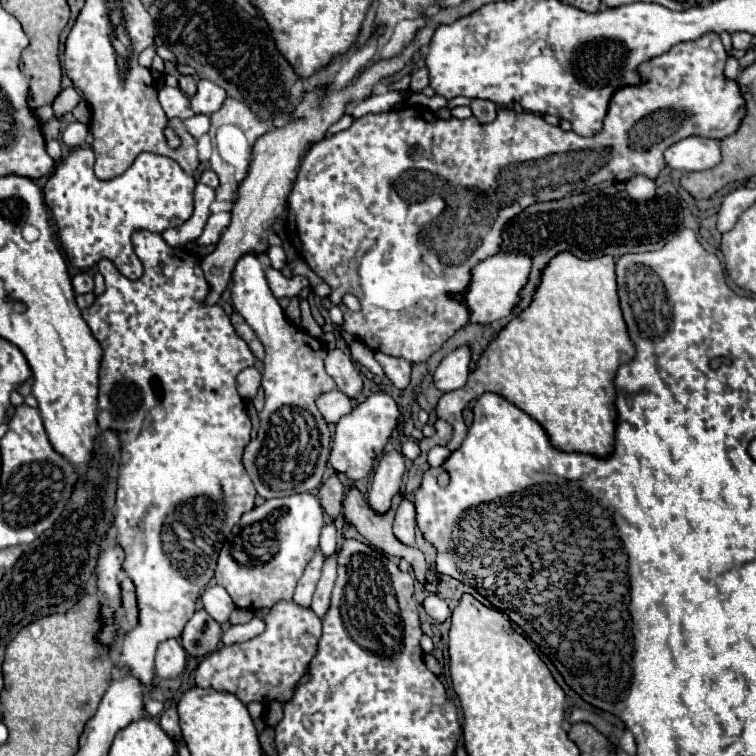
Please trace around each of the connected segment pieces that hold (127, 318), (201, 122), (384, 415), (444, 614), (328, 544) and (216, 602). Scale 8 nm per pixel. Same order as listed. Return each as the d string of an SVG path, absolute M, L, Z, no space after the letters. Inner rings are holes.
M149 230L133 232L133 246L145 268L143 276L129 280L109 260L101 260L97 266L107 290L93 306L83 310L83 318L103 348L97 422L101 430L115 430L121 440L115 540L127 546L129 540L141 536L141 544L135 544L133 550L127 548L123 564L137 588L139 626L125 634L117 666L137 672L141 680L153 680L157 644L183 632L195 612L201 588L213 578L225 534L255 506L257 494L241 462L243 450L251 440L251 420L237 394L235 378L243 368L253 366L257 358L235 334L223 308L205 306L209 284L203 278L199 258L187 248L167 246L159 234ZM141 514L145 514L143 524L139 524Z
M195 114L193 118L185 120L185 128L187 132L193 136L193 138L201 138L203 134L209 132L209 116L203 116L203 114Z
M377 392L375 396L367 396L361 404L357 404L347 416L337 422L335 436L333 436L333 450L331 450L331 466L335 472L343 472L349 480L361 480L373 470L375 458L383 452L385 444L391 438L399 422L399 406L397 402Z
M429 594L423 602L423 608L427 610L427 614L435 620L435 622L445 622L451 616L451 610L447 606L445 600L441 600L437 594Z
M333 522L325 524L323 526L323 532L321 532L321 550L325 556L333 554L337 550L337 528Z
M209 586L203 596L203 608L219 622L223 624L225 620L229 620L229 614L235 610L235 604L231 600L231 596L227 594L227 590L223 586Z

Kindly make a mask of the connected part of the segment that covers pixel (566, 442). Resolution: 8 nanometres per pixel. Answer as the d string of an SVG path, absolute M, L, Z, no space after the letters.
M563 252L561 256L555 256L545 268L543 282L537 288L531 306L499 332L497 340L479 360L477 370L471 372L469 382L459 390L441 396L437 416L447 420L455 430L447 448L457 450L467 436L467 426L463 422L465 406L485 392L495 392L507 398L511 404L519 406L533 420L537 420L545 428L553 448L563 452L581 452L597 458L607 458L615 448L617 426L617 392L613 380L617 368L621 364L631 362L633 356L635 346L627 334L627 324L623 320L617 296L615 260L609 256L595 260L577 260L575 256L569 256L569 252Z

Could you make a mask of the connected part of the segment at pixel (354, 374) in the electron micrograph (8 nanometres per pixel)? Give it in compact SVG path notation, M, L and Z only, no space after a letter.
M339 348L327 350L325 370L335 380L337 390L345 392L349 398L355 398L363 390L363 380L359 376L359 372L355 370L351 358L345 352L341 352Z

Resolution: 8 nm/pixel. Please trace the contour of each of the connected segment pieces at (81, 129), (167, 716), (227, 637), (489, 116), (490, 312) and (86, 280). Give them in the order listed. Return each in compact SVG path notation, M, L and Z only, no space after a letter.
M73 122L65 128L65 132L61 134L61 140L69 148L79 148L85 142L85 136L87 136L87 126L81 122Z
M171 704L159 718L161 728L169 734L169 736L177 736L181 738L181 728L179 728L179 714L177 714L177 704Z
M253 618L251 622L247 624L239 624L239 626L231 626L225 634L223 634L223 644L229 646L229 644L239 644L239 642L247 642L255 636L259 636L261 632L265 630L265 622L261 618Z
M477 98L471 102L471 110L479 122L493 122L497 116L497 104L491 100L479 100Z
M503 254L503 256L491 256L489 260L483 260L477 268L473 268L473 284L467 292L467 304L473 312L471 322L489 324L499 318L505 318L511 314L513 308L521 302L521 290L529 280L531 272L531 258L521 254Z
M81 272L73 278L73 290L75 294L87 294L93 292L93 278L87 272Z

